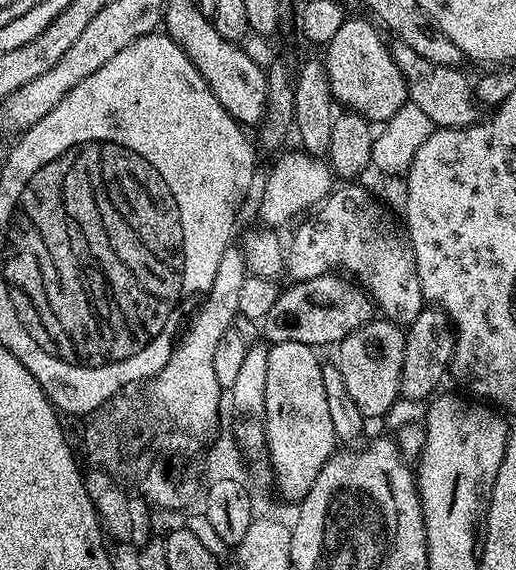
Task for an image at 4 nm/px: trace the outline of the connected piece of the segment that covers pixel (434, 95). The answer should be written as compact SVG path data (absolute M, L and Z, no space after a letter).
M395 41L390 46L390 54L406 81L408 101L416 104L416 108L422 109L435 128L451 130L457 126L471 126L473 122L479 121L480 106L476 101L475 87L461 74L461 69L432 64L432 60L424 60L424 56L419 56L413 48L408 48L408 44L400 41Z

